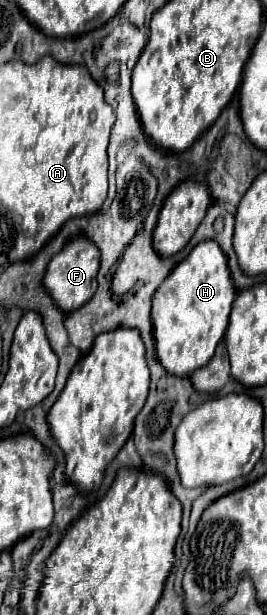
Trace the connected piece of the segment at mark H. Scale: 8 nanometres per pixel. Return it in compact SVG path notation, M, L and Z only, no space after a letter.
M213 241L199 243L171 271L171 275L157 289L151 309L157 359L165 371L177 377L187 377L195 369L209 363L217 343L225 335L235 293L227 259Z

